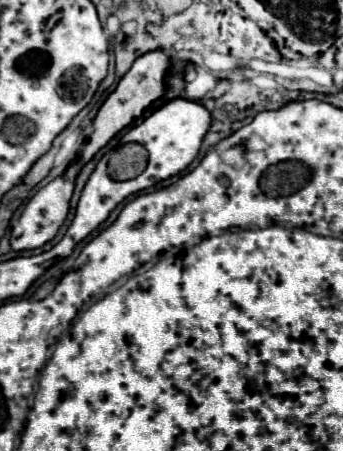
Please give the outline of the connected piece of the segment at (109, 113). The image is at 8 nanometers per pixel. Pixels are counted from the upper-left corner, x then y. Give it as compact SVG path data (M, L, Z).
M151 51L151 53L145 53L141 55L133 65L131 69L121 77L117 89L105 99L105 103L101 105L101 109L97 111L95 119L93 119L93 133L89 135L89 139L85 141L81 153L79 153L79 159L77 161L79 165L81 163L87 163L101 147L105 147L123 127L127 127L133 119L141 117L141 113L155 101L163 95L165 91L165 73L169 69L169 57L163 53L163 51Z

